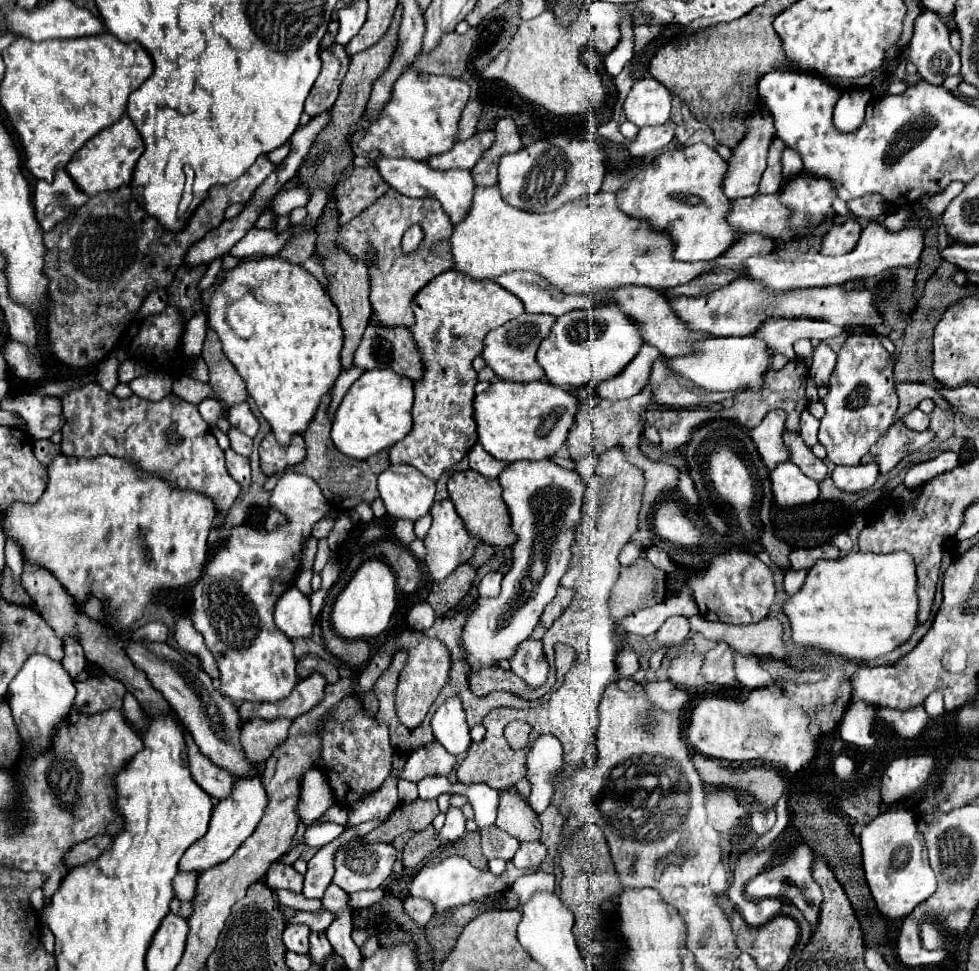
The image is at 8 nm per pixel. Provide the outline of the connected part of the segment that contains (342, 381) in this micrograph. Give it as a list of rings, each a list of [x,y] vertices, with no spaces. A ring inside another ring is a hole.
[[[353,367],[351,371],[343,371],[343,373],[337,377],[337,381],[335,381],[333,389],[331,389],[331,405],[329,405],[329,409],[327,409],[327,417],[329,417],[329,421],[333,419],[333,413],[335,413],[335,409],[339,407],[343,395],[345,395],[347,389],[359,379],[361,373],[363,373],[363,371],[359,371],[357,367]]]

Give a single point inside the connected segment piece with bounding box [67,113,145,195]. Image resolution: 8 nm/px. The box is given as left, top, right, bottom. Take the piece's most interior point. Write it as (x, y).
(107, 162)

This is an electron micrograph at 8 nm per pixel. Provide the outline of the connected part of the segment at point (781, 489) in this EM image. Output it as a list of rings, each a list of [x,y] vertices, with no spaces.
[[[781,463],[771,471],[771,489],[781,507],[797,507],[813,503],[819,497],[819,487],[813,479],[805,477],[793,463]]]

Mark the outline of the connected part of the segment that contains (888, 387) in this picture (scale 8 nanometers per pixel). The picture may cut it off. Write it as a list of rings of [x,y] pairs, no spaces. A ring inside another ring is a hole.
[[[851,335],[839,355],[837,365],[831,375],[831,381],[827,385],[829,393],[823,399],[825,415],[821,419],[819,427],[819,443],[827,449],[827,457],[835,465],[859,465],[861,457],[869,451],[869,447],[883,435],[889,425],[893,423],[895,411],[897,411],[897,395],[895,395],[895,379],[893,379],[893,357],[887,353],[887,349],[877,341],[875,335]]]

